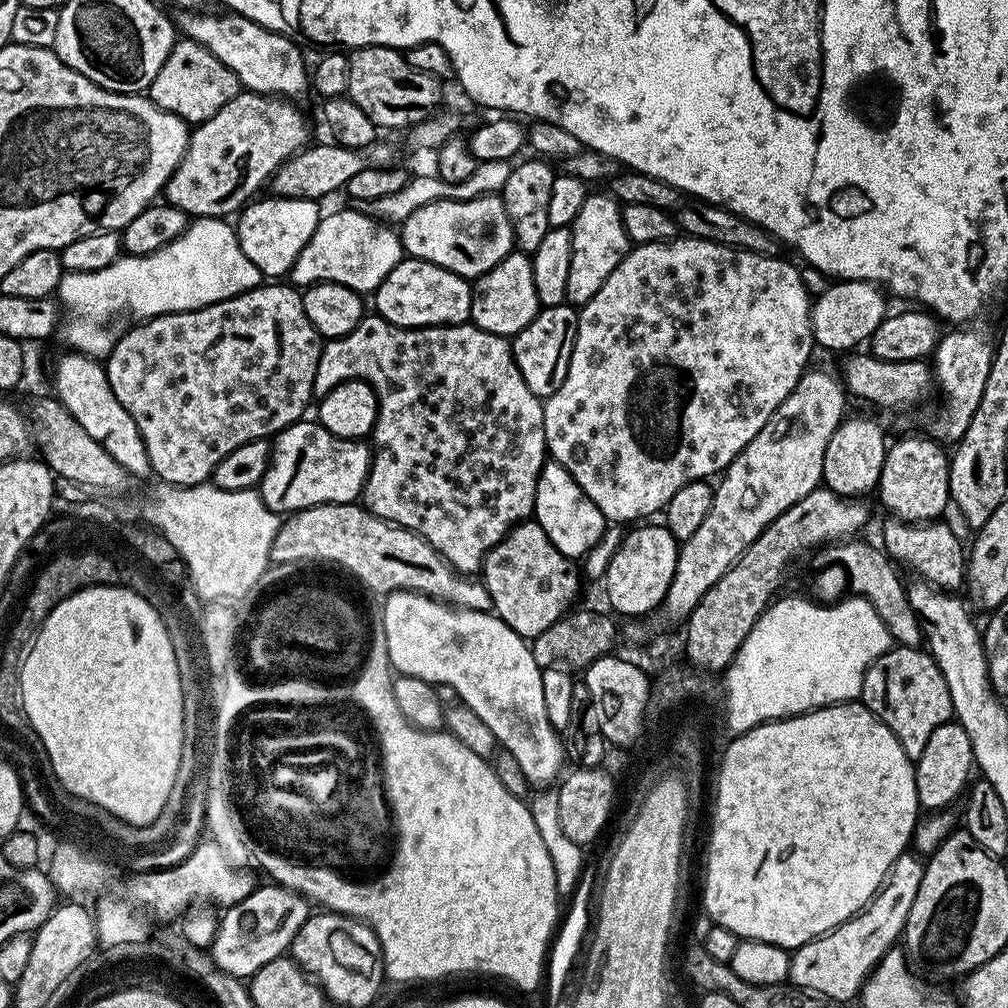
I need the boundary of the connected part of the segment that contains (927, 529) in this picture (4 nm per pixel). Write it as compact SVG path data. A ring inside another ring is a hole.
M888 518L880 528L880 540L888 556L901 569L909 568L919 579L935 584L945 592L955 593L966 584L966 544L956 537L956 532L945 522L909 524L907 520Z

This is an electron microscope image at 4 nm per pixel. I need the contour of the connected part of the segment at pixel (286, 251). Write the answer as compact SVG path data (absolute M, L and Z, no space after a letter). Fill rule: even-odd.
M278 196L267 199L257 199L239 213L240 221L234 224L236 237L246 258L250 258L250 262L254 262L254 266L258 266L265 277L284 278L291 273L298 254L302 254L302 246L310 242L310 234L314 234L319 226L322 219L321 205L315 200L302 198Z

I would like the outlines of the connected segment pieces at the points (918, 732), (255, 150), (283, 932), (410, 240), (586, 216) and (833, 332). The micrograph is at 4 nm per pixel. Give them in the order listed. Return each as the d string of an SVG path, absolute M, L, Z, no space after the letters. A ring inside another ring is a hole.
M892 646L887 652L883 652L866 670L859 699L865 708L869 708L891 730L894 738L898 738L902 750L906 750L906 754L913 762L917 761L925 750L934 730L953 719L952 699L950 698L950 690L946 690L946 678L942 678L931 654L920 648Z
M241 90L218 114L191 129L179 166L162 196L192 218L228 218L239 213L276 171L309 143L308 124L293 101Z
M264 882L261 888L260 885L253 887L251 894L242 898L242 902L223 909L212 940L210 959L227 976L251 978L266 963L291 949L294 934L302 930L309 915L310 904L304 897L289 888L281 888L275 882Z
M500 194L473 200L433 198L426 206L418 206L399 225L398 235L403 251L411 259L434 262L465 278L479 278L483 272L494 270L514 251L510 214L506 214Z
M593 191L586 198L582 210L578 210L578 218L574 218L571 226L572 245L570 246L570 278L566 278L567 303L583 306L602 290L602 282L618 270L618 262L626 258L630 251L628 231L624 225L622 205L607 191Z
M845 280L831 283L825 294L815 297L811 312L811 328L813 341L828 350L842 350L848 352L859 347L860 342L869 341L871 336L887 315L885 293L879 285L872 281Z

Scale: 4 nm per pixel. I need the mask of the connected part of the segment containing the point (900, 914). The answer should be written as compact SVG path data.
M906 850L892 863L892 871L884 881L879 892L872 897L868 907L862 912L857 912L845 922L827 932L824 936L817 936L815 940L806 942L800 948L791 953L788 962L788 980L791 983L802 986L806 990L822 990L826 998L847 1002L855 1001L860 995L860 989L868 975L876 969L876 964L887 954L890 949L901 939L906 914L910 906L914 906L914 898L918 895L918 886L922 886L922 874L924 873L925 861L915 851Z

